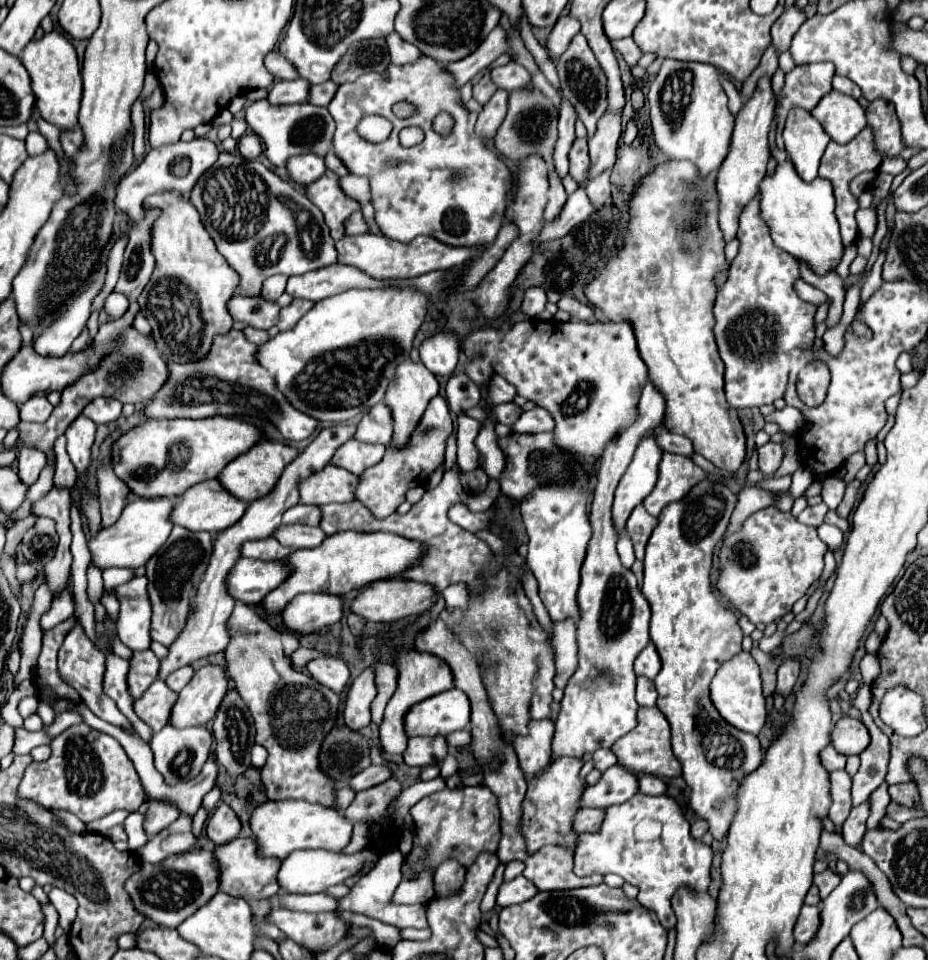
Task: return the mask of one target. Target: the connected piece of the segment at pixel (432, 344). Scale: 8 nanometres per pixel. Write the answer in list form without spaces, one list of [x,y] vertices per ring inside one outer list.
[[[440,330],[430,334],[420,344],[420,358],[436,376],[452,376],[460,358],[460,342],[454,330]]]

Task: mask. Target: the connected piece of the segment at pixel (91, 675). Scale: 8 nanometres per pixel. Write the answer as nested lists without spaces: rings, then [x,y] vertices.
[[[76,624],[76,626],[66,634],[64,644],[62,644],[60,652],[58,652],[58,672],[60,672],[62,680],[64,680],[66,684],[70,684],[74,690],[78,690],[78,694],[80,694],[82,700],[84,700],[84,704],[86,704],[98,718],[102,718],[102,720],[106,720],[106,722],[110,722],[110,724],[114,724],[114,726],[120,726],[120,728],[124,728],[124,730],[134,732],[130,720],[128,720],[128,718],[116,708],[116,704],[104,694],[104,688],[102,688],[102,684],[104,684],[104,670],[106,670],[104,664],[106,664],[104,654],[88,640],[88,636],[84,634],[82,626]]]

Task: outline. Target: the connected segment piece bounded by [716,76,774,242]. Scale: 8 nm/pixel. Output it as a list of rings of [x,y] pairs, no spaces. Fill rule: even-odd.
[[[764,76],[758,82],[758,88],[748,98],[740,114],[736,116],[736,126],[732,134],[730,152],[724,160],[724,164],[718,170],[718,194],[720,194],[720,228],[724,230],[726,242],[730,242],[736,236],[738,230],[738,216],[744,210],[744,206],[756,196],[758,186],[766,174],[766,164],[770,158],[770,142],[768,142],[768,130],[774,116],[774,94],[770,88],[770,78]]]

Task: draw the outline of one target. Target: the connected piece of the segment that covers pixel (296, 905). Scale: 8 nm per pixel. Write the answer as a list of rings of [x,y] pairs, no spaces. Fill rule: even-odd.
[[[280,892],[278,902],[282,908],[300,910],[300,912],[324,912],[324,910],[338,908],[338,900],[324,892],[320,894],[284,894]]]

